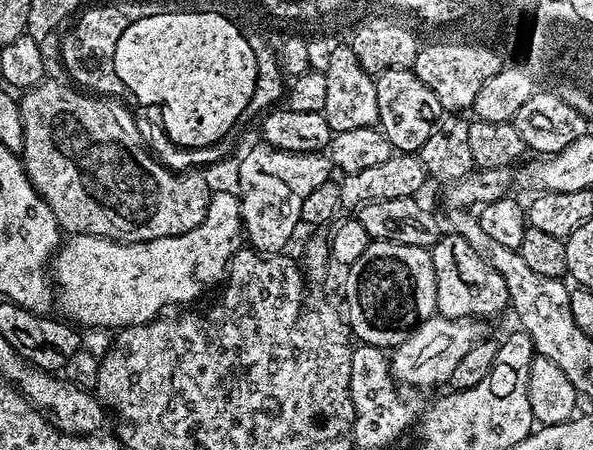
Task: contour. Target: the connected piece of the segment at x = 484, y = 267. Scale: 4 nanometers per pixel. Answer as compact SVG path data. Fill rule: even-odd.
M449 232L431 247L437 284L437 314L443 318L490 320L510 305L507 284L499 272L463 236Z

